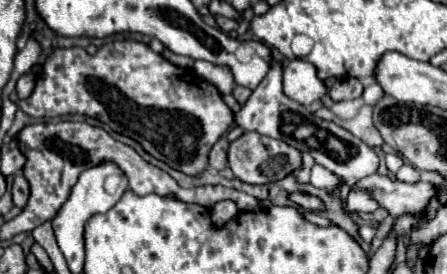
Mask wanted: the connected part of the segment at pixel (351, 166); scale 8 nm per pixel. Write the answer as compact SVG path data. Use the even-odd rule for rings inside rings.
M278 60L272 62L262 84L252 92L248 102L238 114L234 114L234 118L236 124L244 130L254 130L284 140L290 146L312 154L312 158L320 166L338 174L348 186L354 186L364 176L372 176L378 172L378 156L370 146L366 146L362 140L352 136L348 130L336 126L334 122L326 122L318 116L310 118L310 112L302 104L296 104L292 98L282 94L282 66Z

